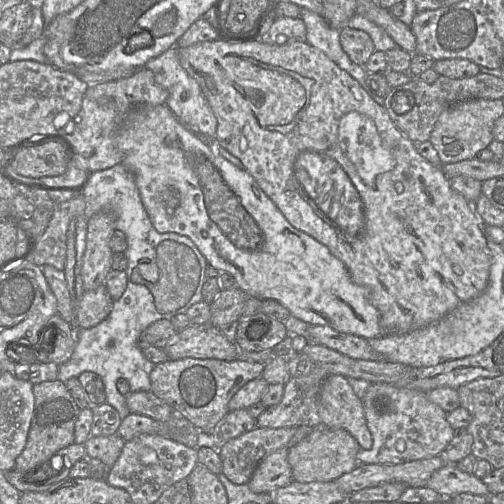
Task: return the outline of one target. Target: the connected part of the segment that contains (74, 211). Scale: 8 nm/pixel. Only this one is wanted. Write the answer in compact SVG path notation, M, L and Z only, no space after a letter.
M79 187L73 192L78 192L72 199L56 203L50 222L36 242L36 248L31 261L37 266L51 265L64 271L66 265L67 231L69 224L75 217L84 213L86 202L82 195L84 187Z

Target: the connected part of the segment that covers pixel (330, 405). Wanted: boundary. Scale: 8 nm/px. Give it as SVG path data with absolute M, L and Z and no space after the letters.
M338 374L326 377L318 398L318 413L323 426L345 429L357 439L361 448L368 450L372 447L373 439L366 423L360 392L349 384L346 377Z

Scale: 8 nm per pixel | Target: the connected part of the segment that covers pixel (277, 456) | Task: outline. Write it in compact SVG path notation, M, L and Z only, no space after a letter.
M282 447L261 460L247 483L252 492L269 493L293 480L288 453L289 447Z

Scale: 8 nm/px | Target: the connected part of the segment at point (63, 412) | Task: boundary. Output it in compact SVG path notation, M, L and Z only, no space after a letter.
M60 380L33 384L35 406L28 440L22 453L16 460L15 470L31 473L49 460L57 451L74 443L75 423L80 409L65 383Z

